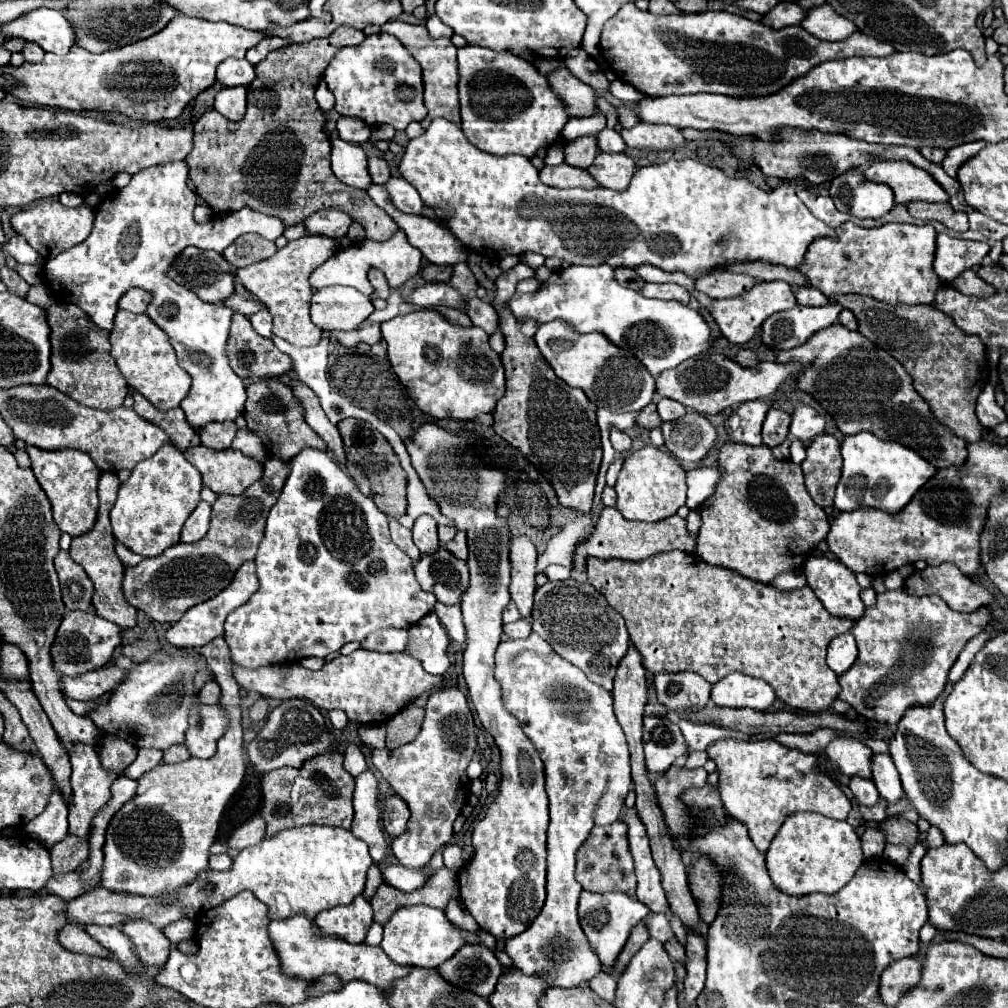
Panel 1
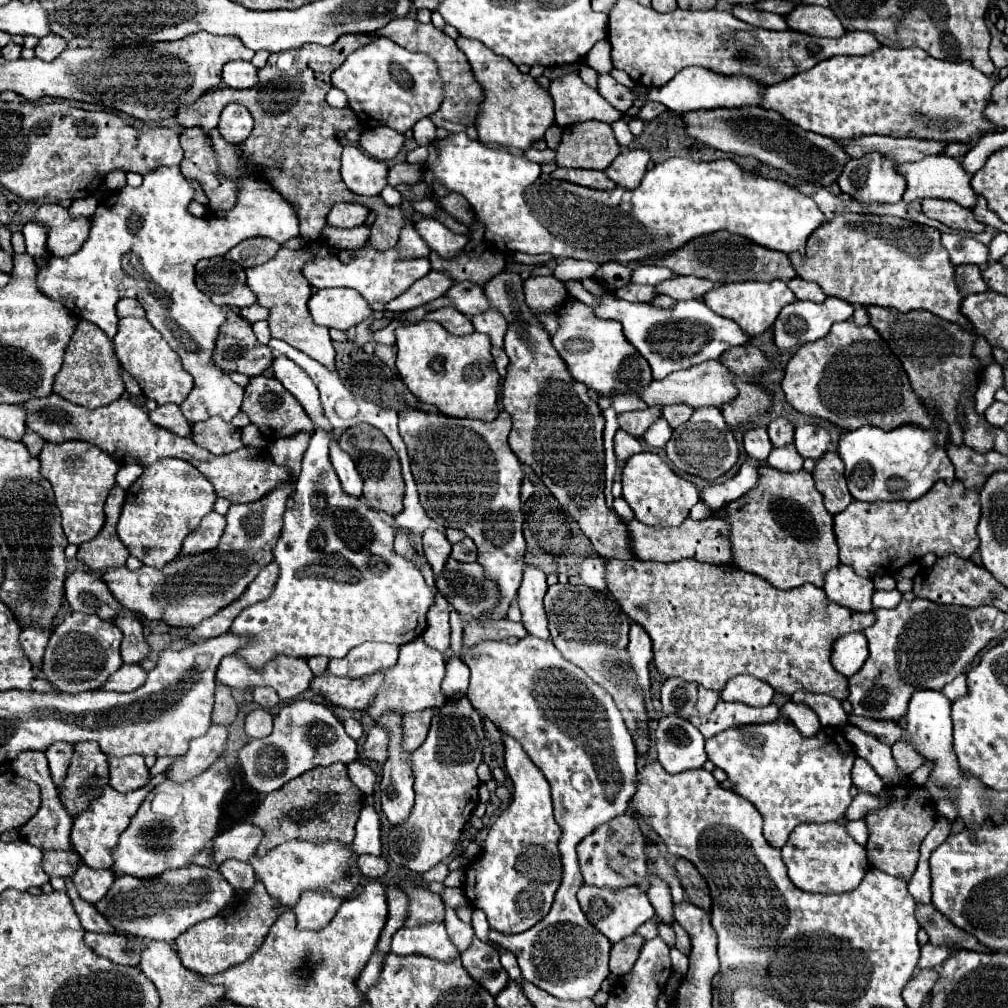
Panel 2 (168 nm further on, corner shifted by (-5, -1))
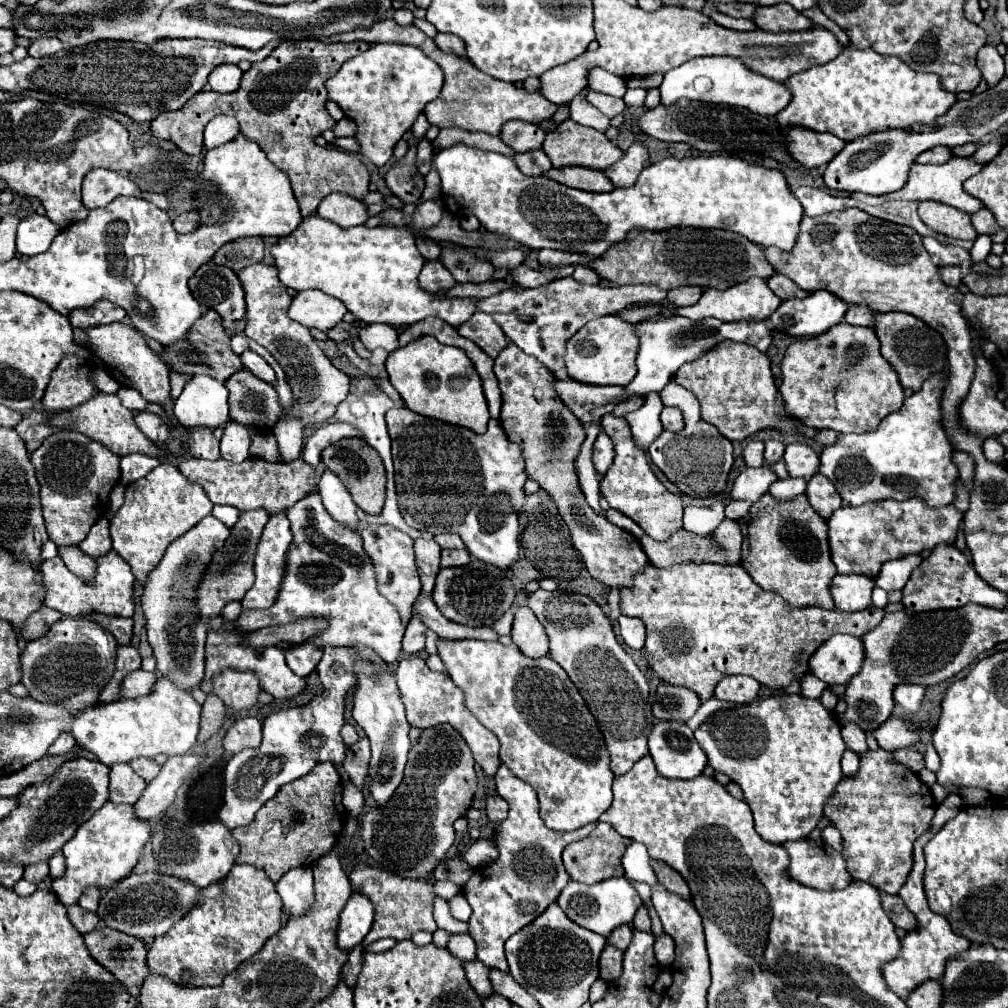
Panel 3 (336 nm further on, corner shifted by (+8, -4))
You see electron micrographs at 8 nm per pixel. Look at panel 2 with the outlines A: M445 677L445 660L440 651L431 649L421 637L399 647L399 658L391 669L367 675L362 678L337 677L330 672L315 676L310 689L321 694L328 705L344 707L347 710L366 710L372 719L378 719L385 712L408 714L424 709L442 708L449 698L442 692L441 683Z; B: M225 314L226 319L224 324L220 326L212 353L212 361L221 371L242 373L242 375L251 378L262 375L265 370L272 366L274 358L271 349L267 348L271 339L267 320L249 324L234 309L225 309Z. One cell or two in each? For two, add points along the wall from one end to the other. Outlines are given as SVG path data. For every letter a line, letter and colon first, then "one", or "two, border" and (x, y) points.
A: two, border (384, 671), (383, 681), (366, 709)
B: two, border (251, 324), (250, 326), (255, 338), (266, 346)

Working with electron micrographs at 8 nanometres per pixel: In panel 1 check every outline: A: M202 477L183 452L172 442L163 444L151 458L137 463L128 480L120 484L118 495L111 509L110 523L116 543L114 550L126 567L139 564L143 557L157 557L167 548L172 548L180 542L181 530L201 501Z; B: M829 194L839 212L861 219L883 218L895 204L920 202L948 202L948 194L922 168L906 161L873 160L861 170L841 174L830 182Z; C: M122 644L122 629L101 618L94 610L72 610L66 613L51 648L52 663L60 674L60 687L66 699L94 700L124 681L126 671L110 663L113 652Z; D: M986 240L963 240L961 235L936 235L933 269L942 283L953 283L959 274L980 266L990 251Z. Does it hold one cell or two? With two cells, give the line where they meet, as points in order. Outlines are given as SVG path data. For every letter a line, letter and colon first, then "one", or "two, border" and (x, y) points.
A: two, border (116, 541), (126, 545), (142, 557)
B: two, border (861, 170), (861, 175), (868, 181), (884, 183), (892, 192), (896, 203)
C: two, border (110, 664), (74, 676), (60, 675)
D: one

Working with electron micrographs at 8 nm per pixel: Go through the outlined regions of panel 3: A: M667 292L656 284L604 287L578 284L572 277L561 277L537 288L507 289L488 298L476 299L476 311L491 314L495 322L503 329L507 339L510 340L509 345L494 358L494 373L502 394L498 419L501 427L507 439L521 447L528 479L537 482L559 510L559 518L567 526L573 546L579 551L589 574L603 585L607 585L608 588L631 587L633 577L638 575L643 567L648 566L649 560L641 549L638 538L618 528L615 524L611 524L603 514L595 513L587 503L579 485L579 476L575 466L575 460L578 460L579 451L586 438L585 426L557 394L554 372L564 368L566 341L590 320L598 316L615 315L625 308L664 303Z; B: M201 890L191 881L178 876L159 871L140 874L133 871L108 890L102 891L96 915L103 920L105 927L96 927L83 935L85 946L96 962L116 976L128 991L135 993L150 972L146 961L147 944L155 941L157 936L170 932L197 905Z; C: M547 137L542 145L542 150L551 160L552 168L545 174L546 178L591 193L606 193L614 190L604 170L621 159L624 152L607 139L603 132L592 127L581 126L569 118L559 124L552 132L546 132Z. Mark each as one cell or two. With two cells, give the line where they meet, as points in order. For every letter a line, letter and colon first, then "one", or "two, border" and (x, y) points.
A: two, border (510, 342), (512, 341), (526, 353), (533, 355), (553, 373)
B: two, border (105, 927), (108, 926), (132, 935), (141, 939), (146, 944)
C: two, border (552, 168), (564, 165), (581, 165), (603, 171)

